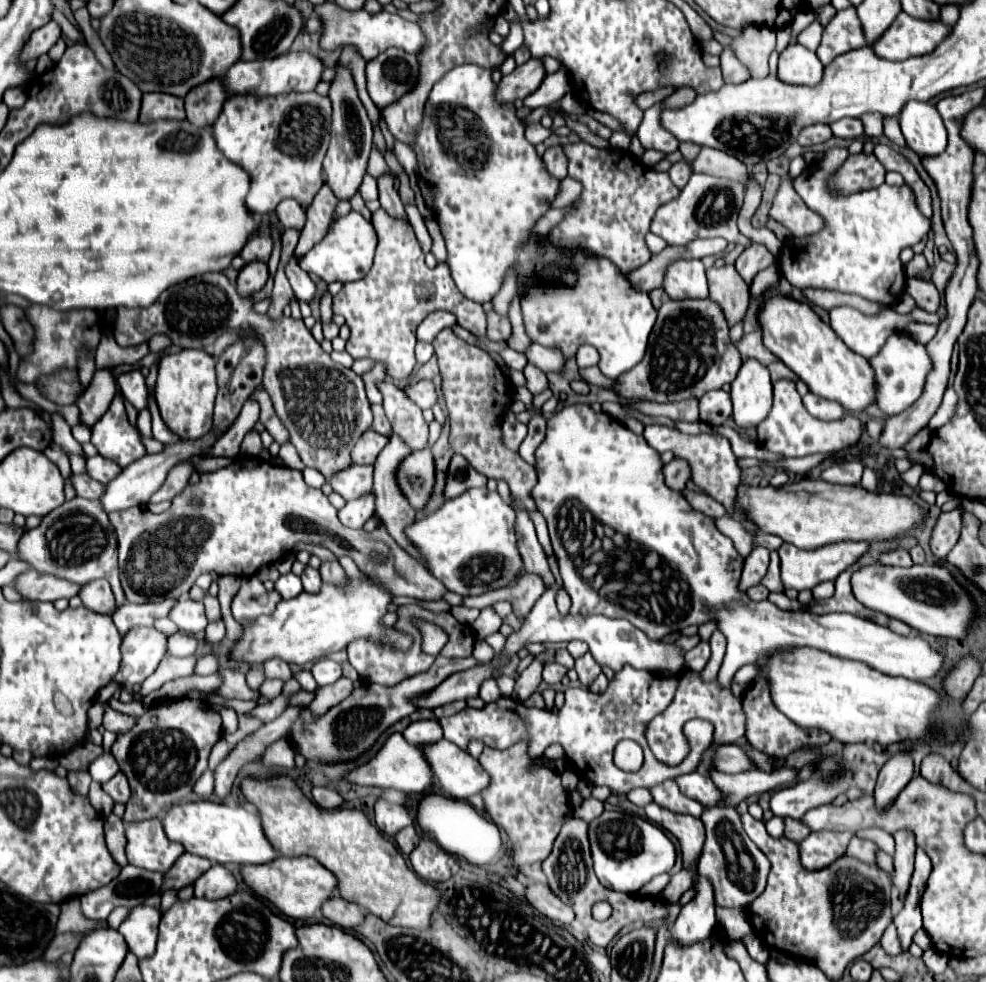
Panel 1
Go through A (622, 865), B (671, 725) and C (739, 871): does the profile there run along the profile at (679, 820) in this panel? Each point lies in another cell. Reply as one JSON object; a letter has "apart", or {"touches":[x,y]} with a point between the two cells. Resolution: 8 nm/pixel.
{"A":{"touches":[652,822]},"B":"apart","C":{"touches":[702,846]}}

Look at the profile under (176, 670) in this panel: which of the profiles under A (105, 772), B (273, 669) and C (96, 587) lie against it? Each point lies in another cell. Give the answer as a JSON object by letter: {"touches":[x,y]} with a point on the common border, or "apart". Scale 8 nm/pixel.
{"A":"apart","B":"apart","C":"apart"}

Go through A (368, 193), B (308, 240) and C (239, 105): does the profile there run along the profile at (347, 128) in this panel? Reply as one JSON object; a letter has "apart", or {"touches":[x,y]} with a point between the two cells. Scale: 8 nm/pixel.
{"A":{"touches":[361,181]},"B":{"touches":[332,191]},"C":{"touches":[329,138]}}

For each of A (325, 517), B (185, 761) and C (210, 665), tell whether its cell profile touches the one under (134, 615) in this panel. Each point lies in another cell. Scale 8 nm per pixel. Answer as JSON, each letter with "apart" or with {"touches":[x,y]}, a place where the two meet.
{"A":{"touches":[151,601]},"B":"apart","C":"apart"}

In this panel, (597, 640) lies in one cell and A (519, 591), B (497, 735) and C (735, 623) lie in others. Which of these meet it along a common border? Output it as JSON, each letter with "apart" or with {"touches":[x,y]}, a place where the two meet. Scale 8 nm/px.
{"A":{"touches":[534,602]},"B":{"touches":[639,669]},"C":{"touches":[621,618]}}

